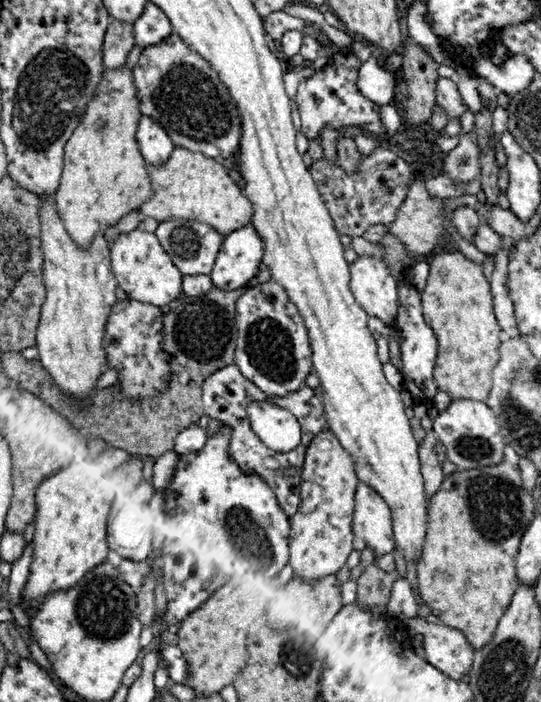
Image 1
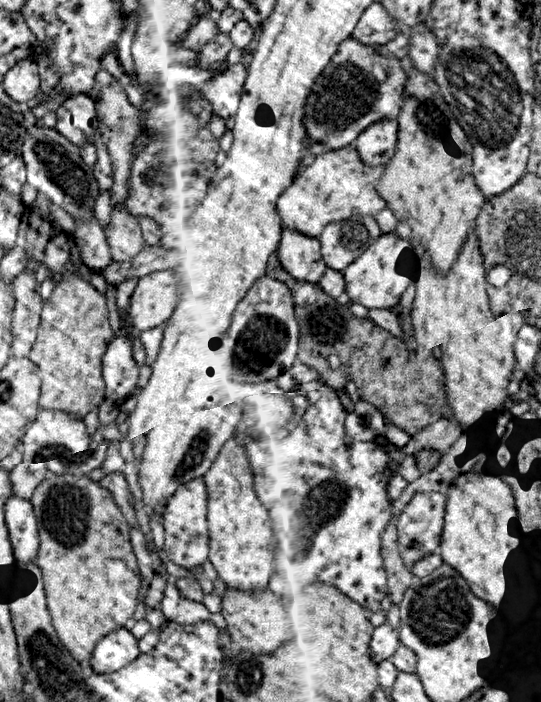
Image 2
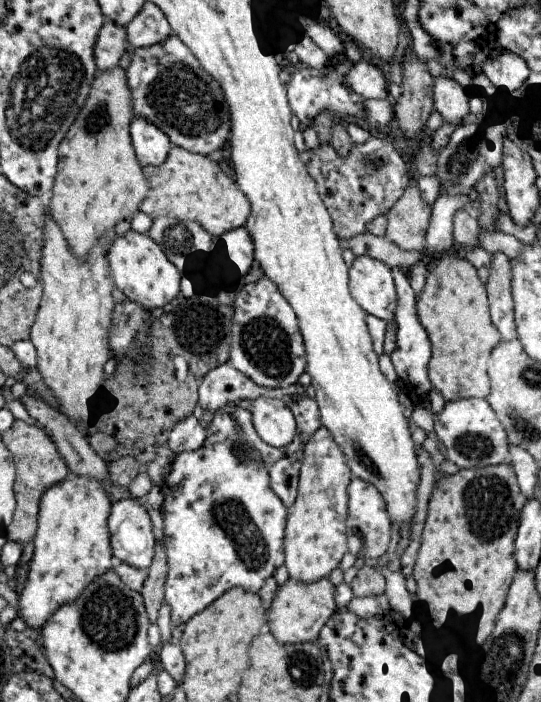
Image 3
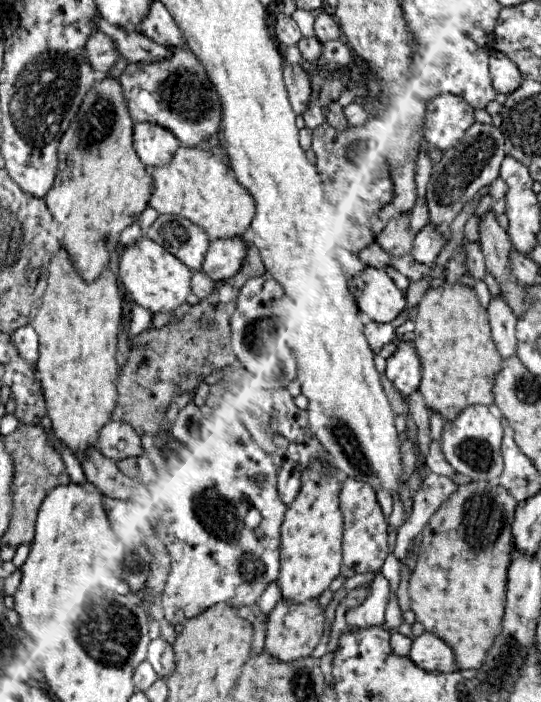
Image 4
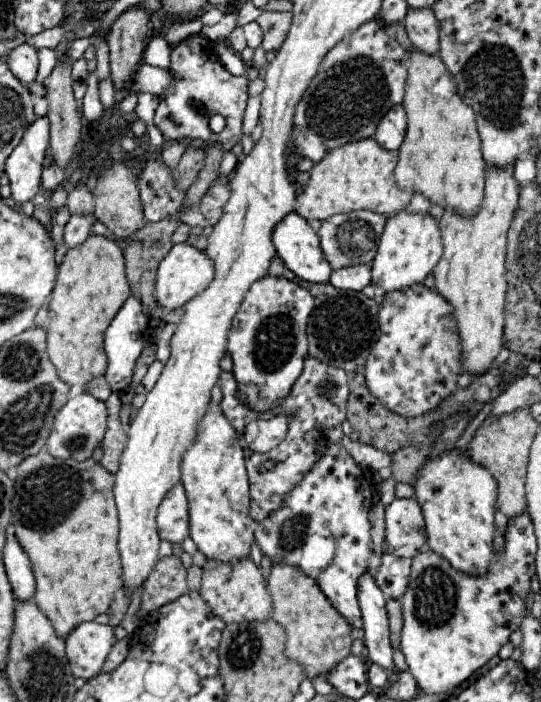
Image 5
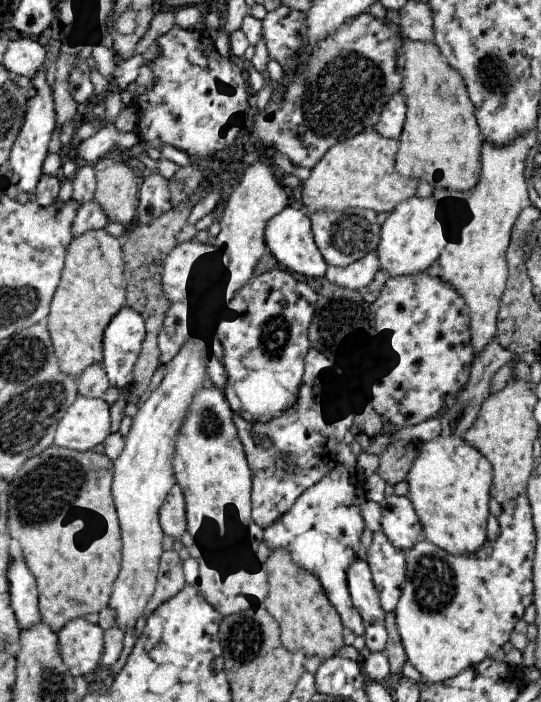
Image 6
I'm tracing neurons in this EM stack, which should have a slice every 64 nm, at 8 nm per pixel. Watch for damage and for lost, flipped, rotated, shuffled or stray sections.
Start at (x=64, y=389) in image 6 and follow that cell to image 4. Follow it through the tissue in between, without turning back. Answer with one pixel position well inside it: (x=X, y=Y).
(x=540, y=421)

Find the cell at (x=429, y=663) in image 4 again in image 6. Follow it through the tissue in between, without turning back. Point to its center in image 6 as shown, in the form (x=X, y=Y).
(x=82, y=644)

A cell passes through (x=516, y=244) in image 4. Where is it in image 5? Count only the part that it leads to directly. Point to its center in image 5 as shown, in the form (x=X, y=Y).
(x=24, y=167)

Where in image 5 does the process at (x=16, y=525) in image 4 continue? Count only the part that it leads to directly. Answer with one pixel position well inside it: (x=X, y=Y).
(x=503, y=445)

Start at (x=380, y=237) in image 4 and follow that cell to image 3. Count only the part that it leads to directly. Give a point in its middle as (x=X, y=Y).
(x=408, y=222)

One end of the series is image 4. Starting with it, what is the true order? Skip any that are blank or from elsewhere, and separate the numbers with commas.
4, 2, 3, 1, 5, 6

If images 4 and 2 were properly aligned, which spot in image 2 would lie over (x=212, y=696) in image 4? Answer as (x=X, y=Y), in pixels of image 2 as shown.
(x=334, y=679)

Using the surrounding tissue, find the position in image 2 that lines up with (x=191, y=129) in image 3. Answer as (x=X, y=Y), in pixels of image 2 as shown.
(x=336, y=125)

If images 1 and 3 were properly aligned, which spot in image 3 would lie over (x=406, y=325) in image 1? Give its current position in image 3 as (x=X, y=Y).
(x=402, y=321)

